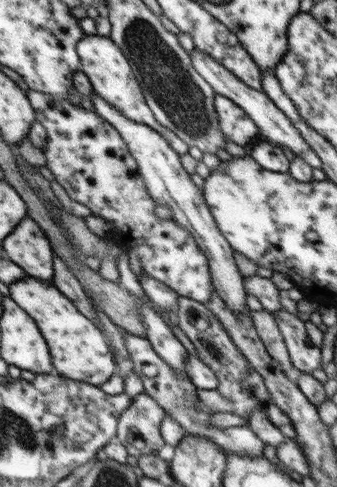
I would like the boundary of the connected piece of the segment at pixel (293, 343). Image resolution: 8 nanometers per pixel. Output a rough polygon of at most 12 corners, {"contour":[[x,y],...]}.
{"contour":[[284,307],[272,314],[294,367],[321,367],[305,322]]}

